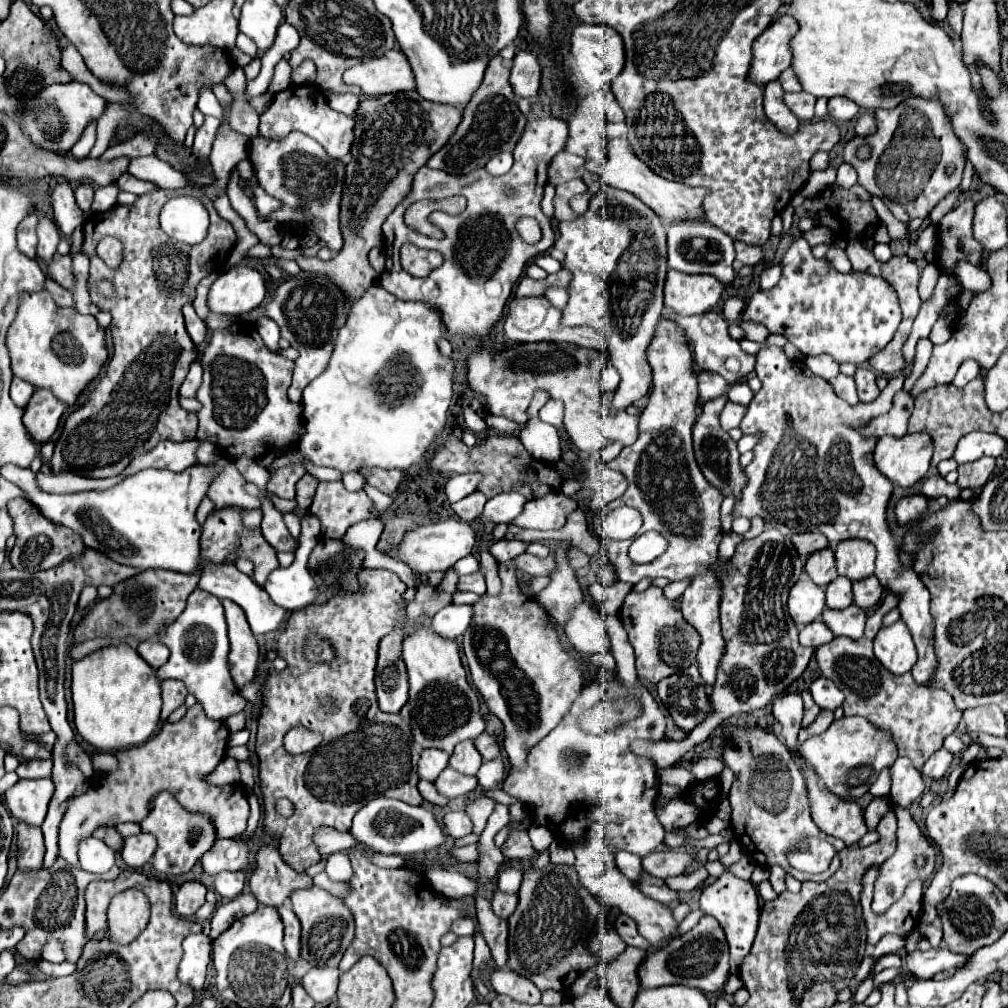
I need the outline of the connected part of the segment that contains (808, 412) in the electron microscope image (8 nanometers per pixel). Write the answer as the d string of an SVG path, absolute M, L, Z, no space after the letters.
M761 347L755 373L763 387L754 395L739 427L743 434L757 435L759 443L753 449L753 461L745 467L747 485L741 489L731 517L743 515L751 519L759 515L785 537L807 531L823 533L829 545L837 545L849 537L871 541L877 547L875 575L887 591L901 595L901 619L907 623L917 647L919 659L911 669L913 679L919 685L929 685L939 667L933 643L935 619L929 607L931 595L915 571L901 569L885 517L893 483L875 467L873 451L877 437L861 435L861 427L893 407L893 395L901 391L905 373L889 379L873 403L857 405L845 403L833 387L813 375L803 361L789 361L781 347Z

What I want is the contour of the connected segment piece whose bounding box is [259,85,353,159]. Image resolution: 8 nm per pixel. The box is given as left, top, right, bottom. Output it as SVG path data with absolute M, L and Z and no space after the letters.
M289 85L285 91L275 95L271 107L261 115L261 125L259 125L261 137L265 137L269 141L283 139L291 131L309 135L333 159L343 159L349 153L349 147L353 143L353 119L339 111L333 111L327 105L325 93L317 85Z

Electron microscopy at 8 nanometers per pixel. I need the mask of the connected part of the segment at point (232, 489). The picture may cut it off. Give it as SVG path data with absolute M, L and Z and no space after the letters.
M231 463L219 477L217 481L211 483L209 491L207 491L207 497L215 503L217 509L223 509L223 507L259 507L259 499L249 495L247 489L245 489L247 481L245 477L235 469L235 465Z

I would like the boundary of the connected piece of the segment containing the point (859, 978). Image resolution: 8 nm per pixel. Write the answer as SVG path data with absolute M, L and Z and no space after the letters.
M865 956L863 958L863 961L861 961L857 968L857 975L855 976L855 979L851 981L851 987L849 987L851 991L855 991L855 989L857 989L857 985L871 975L874 962L875 958L873 956Z

